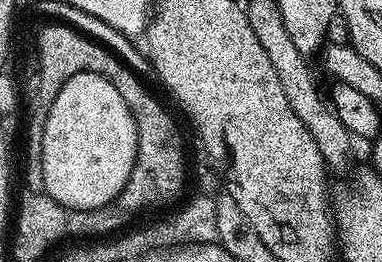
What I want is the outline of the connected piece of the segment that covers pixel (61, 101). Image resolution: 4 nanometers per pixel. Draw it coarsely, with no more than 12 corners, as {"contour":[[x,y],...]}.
{"contour":[[75,73],[50,105],[46,194],[107,206],[137,163],[119,89]]}

